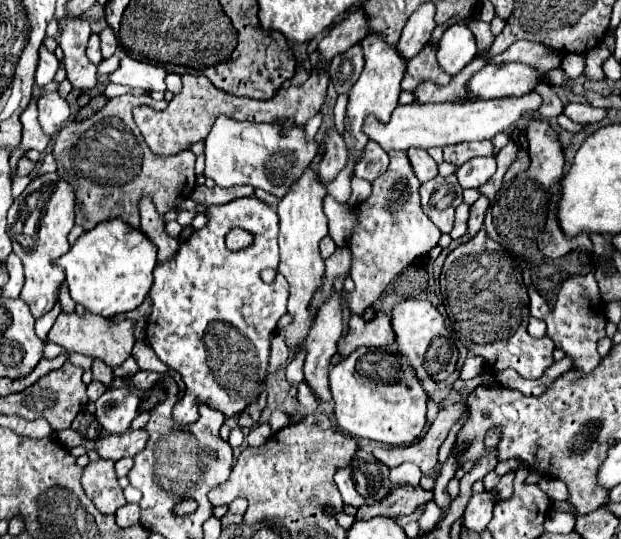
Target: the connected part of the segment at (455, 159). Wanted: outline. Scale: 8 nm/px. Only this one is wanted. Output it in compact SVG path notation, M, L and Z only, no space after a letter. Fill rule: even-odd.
M490 140L484 142L460 142L454 146L444 148L444 162L450 162L454 166L462 166L470 158L476 156L492 156L492 144Z

